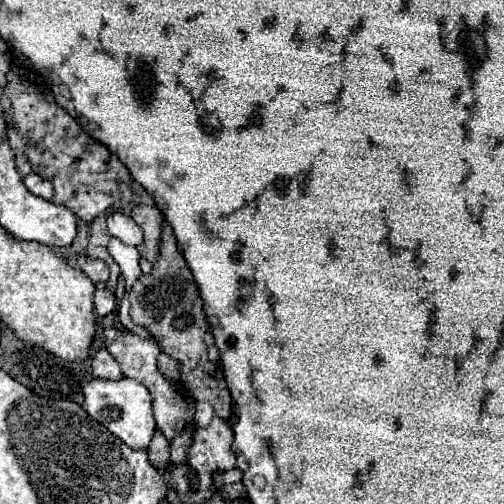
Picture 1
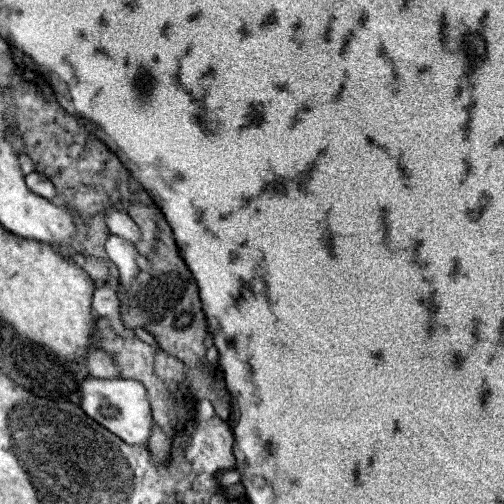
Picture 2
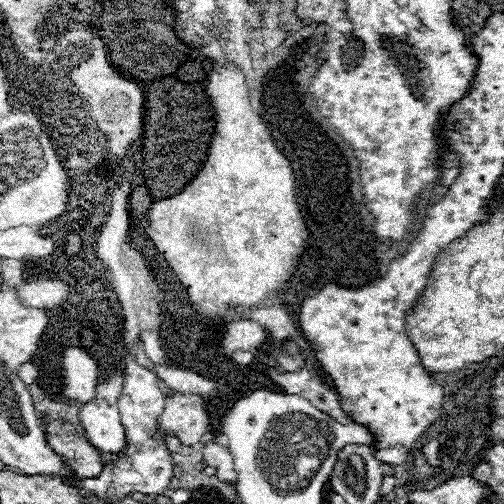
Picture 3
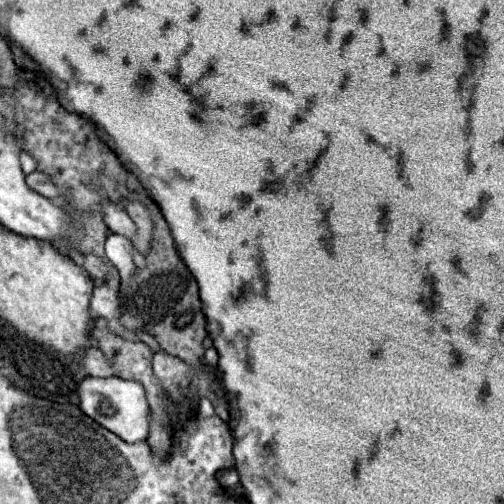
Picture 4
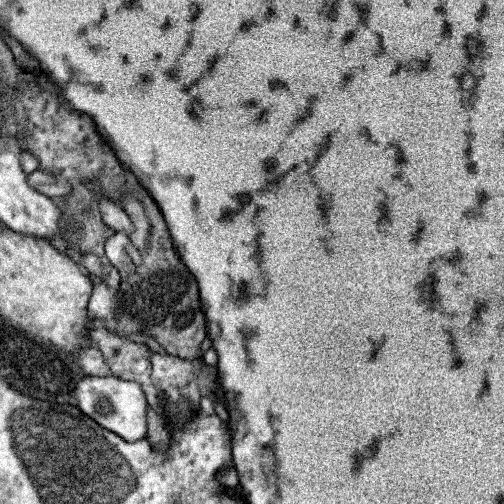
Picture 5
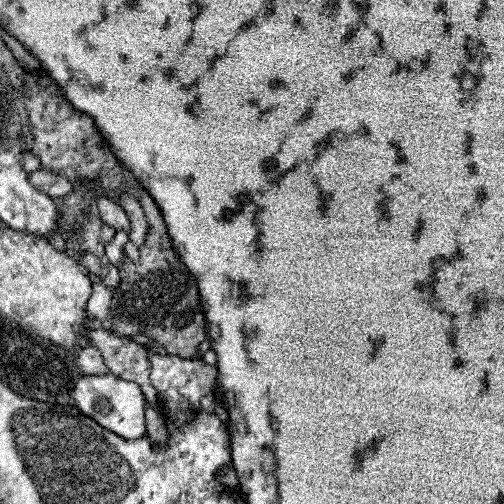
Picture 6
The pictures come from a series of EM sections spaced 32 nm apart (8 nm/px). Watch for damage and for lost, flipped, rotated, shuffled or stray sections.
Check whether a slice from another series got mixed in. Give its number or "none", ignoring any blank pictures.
3

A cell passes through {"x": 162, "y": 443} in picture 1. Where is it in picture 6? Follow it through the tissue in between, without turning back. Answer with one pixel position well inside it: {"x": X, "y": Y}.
{"x": 155, "y": 420}

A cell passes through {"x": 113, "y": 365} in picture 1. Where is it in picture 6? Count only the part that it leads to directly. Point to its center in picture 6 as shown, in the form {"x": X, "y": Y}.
{"x": 89, "y": 361}

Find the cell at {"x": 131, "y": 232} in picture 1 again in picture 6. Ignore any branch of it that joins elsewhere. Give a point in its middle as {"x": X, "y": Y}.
{"x": 110, "y": 212}

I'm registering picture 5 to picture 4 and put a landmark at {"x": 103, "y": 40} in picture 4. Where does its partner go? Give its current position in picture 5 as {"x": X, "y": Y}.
{"x": 103, "y": 40}

